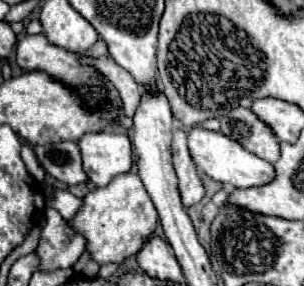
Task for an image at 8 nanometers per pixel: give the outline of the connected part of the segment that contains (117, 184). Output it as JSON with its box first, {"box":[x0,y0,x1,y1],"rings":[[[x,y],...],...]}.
{"box":[70,172,158,266],"rings":[[[126,172],[118,174],[108,186],[96,188],[84,196],[84,206],[80,212],[70,220],[72,228],[86,236],[92,258],[102,266],[108,262],[122,262],[128,256],[140,252],[144,242],[156,230],[158,212],[140,180],[138,174]]]}

